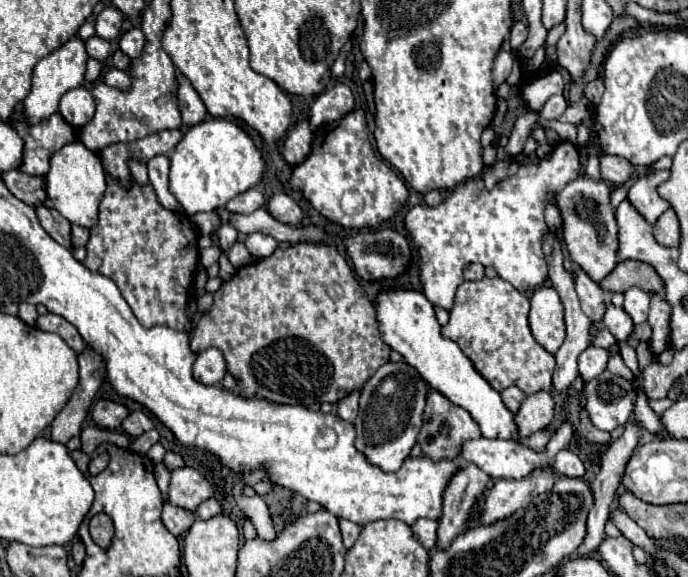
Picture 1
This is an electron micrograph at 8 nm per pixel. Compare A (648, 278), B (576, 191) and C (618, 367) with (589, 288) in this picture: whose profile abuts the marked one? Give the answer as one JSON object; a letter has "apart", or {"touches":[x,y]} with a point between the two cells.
{"A":{"touches":[603,289]},"B":{"touches":[587,274]},"C":"apart"}

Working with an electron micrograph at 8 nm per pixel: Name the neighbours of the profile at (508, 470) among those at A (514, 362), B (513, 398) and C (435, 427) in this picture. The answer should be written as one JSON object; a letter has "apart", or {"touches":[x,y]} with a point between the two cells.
{"A":"apart","B":"apart","C":{"touches":[463,443]}}

